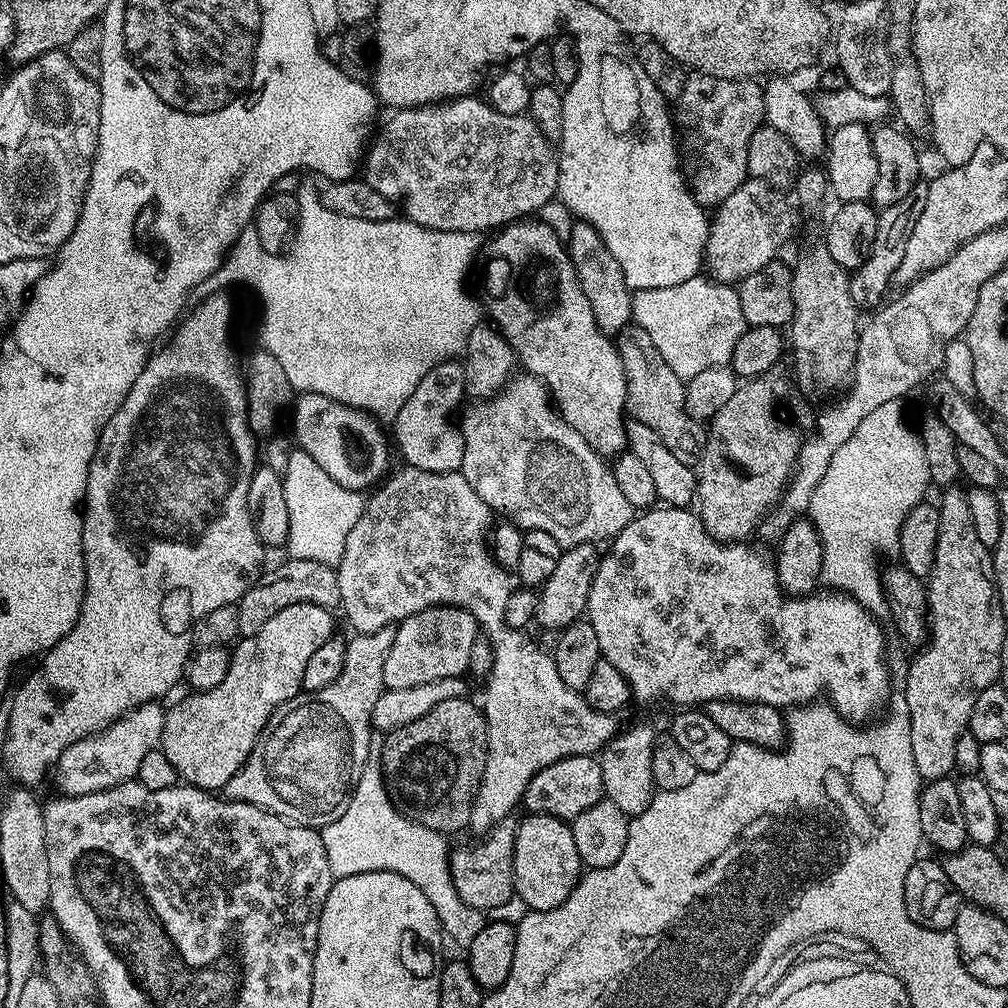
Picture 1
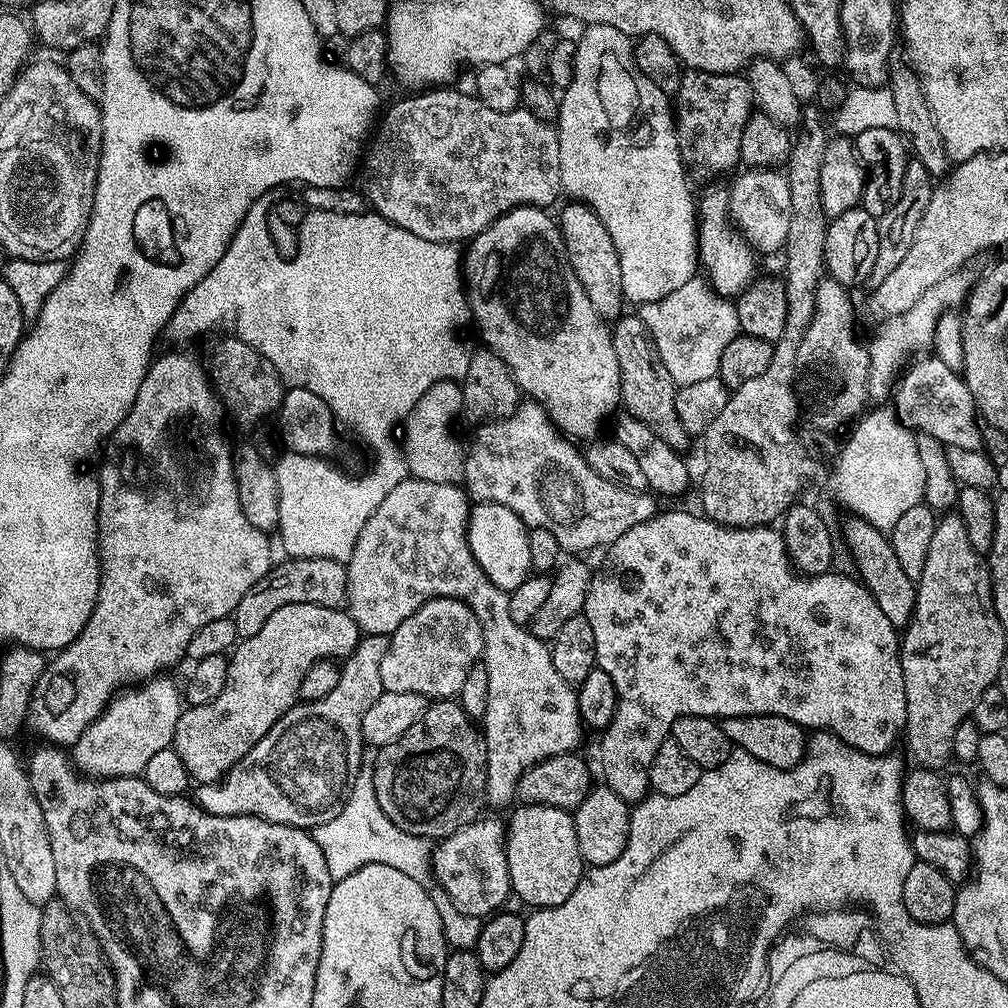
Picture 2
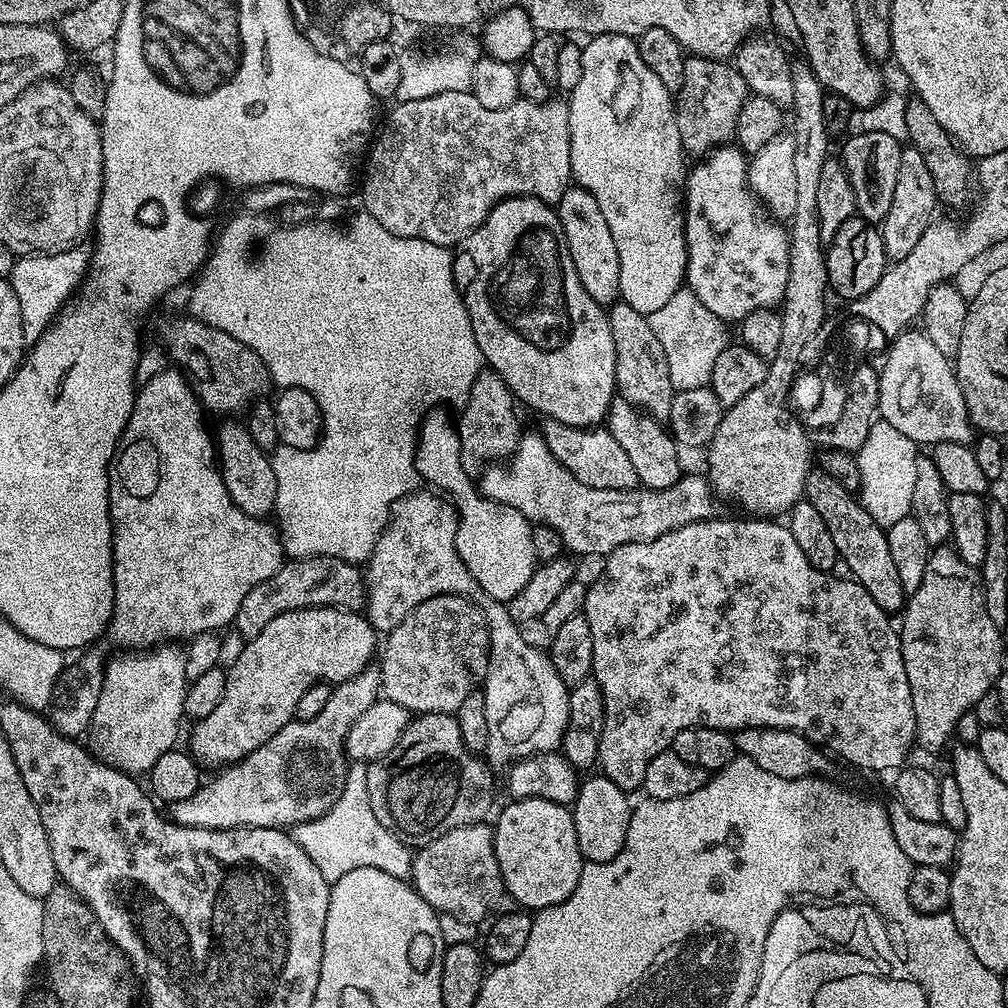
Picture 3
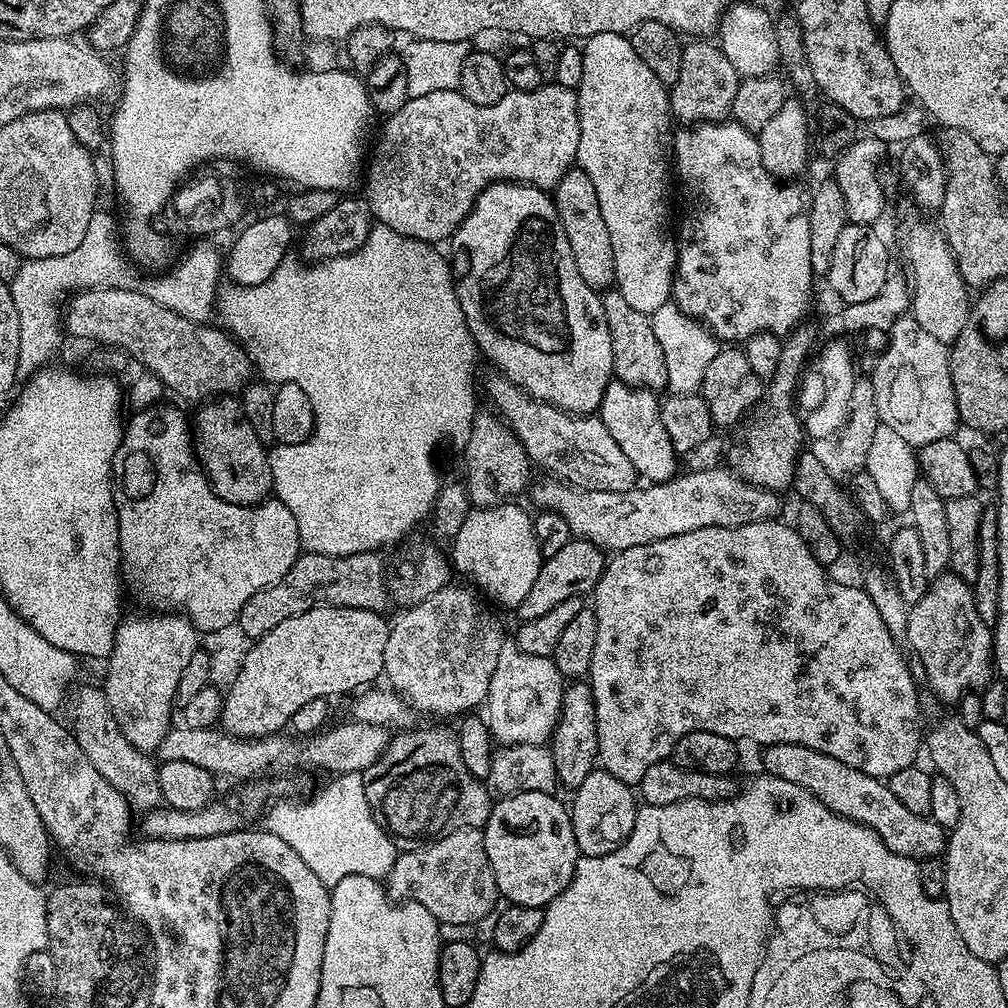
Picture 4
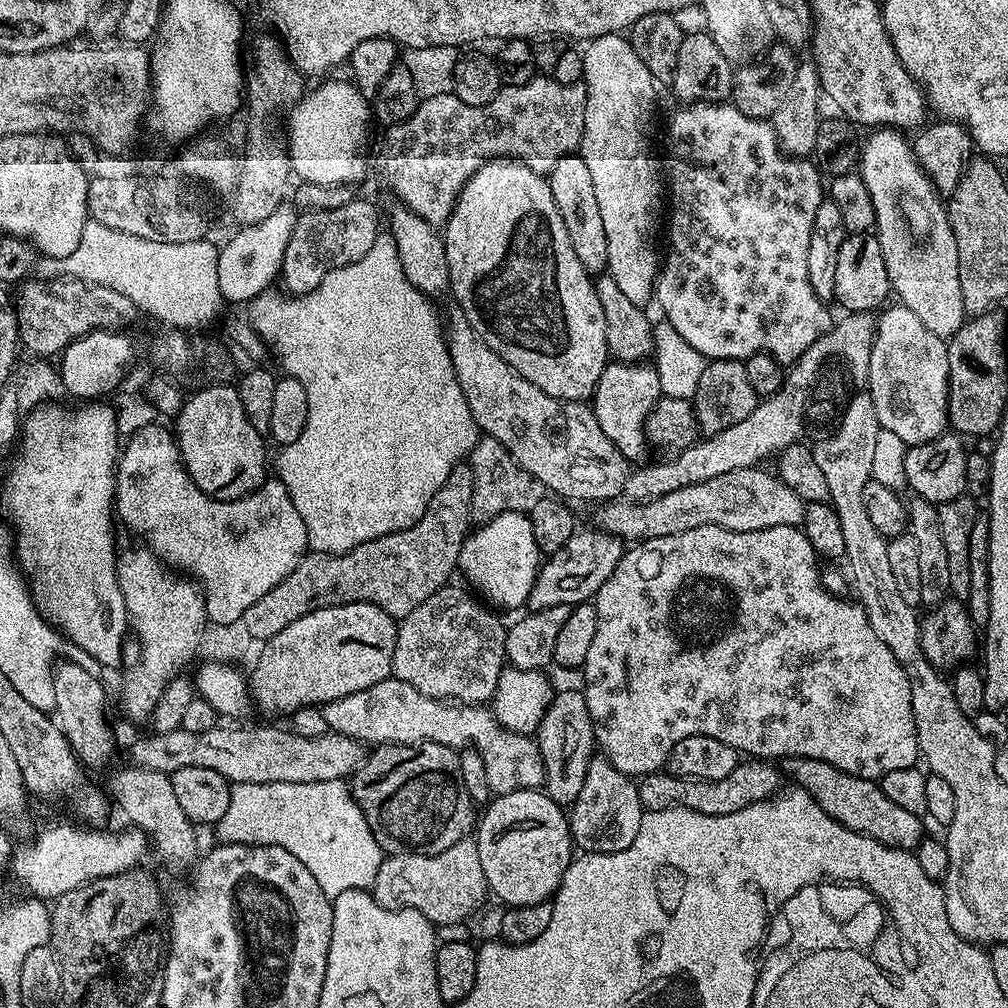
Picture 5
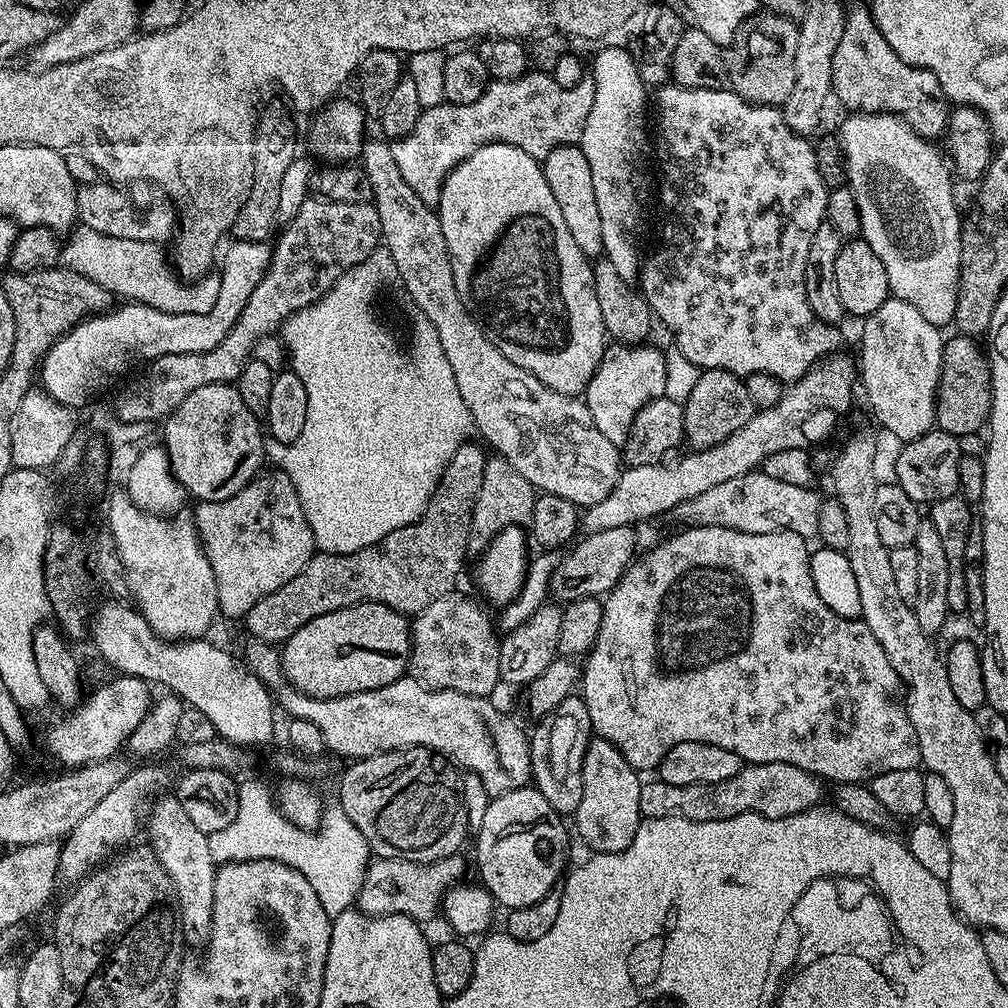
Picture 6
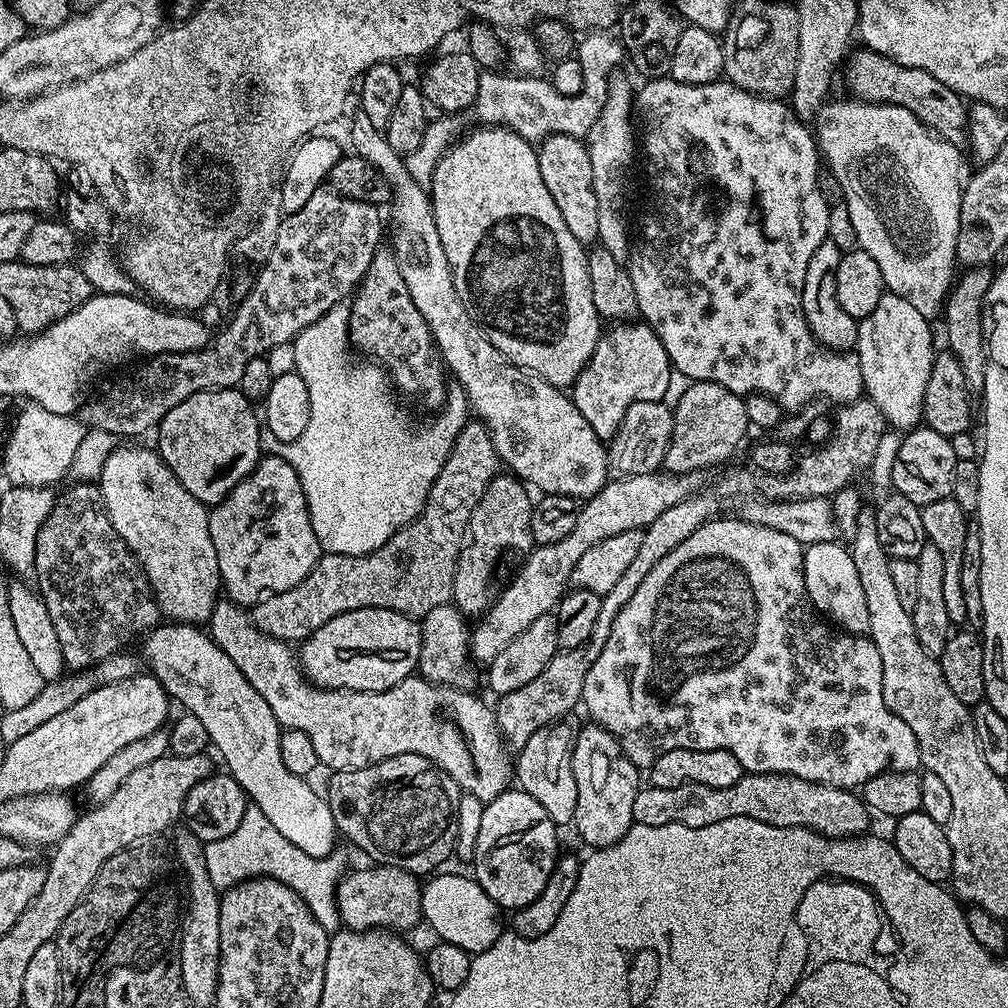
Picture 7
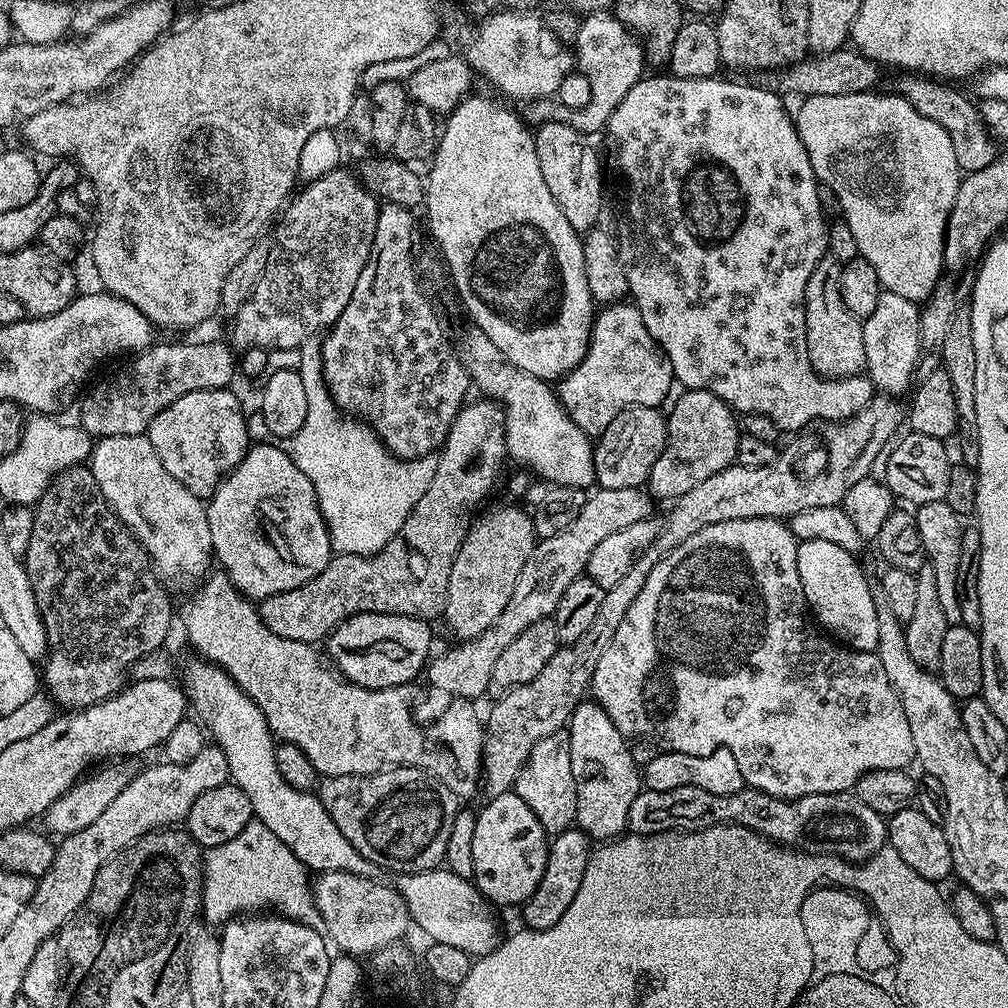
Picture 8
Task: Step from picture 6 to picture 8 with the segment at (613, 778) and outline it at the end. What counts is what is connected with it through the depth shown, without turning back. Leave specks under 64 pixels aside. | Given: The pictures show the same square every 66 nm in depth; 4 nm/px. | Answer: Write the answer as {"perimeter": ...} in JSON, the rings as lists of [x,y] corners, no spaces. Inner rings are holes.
{"perimeter":[[[581,702],[566,725],[570,742],[570,766],[578,794],[576,824],[593,841],[608,842],[627,829],[630,805],[642,791],[642,772],[618,726],[595,702]]]}

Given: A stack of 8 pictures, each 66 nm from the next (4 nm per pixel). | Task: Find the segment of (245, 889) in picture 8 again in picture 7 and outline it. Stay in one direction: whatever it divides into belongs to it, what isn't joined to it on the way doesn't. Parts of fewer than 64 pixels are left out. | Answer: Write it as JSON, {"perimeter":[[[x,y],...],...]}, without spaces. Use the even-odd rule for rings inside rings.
{"perimeter":[[[250,806],[246,814],[242,814],[242,822],[238,822],[238,827],[231,834],[204,844],[204,857],[210,882],[216,889],[227,890],[257,876],[270,876],[293,888],[327,932],[332,934],[337,931],[340,912],[336,909],[336,887],[346,872],[340,850],[333,850],[329,856],[314,858],[298,850],[294,842],[286,842],[286,838],[274,830],[270,818],[266,818],[262,810]]]}

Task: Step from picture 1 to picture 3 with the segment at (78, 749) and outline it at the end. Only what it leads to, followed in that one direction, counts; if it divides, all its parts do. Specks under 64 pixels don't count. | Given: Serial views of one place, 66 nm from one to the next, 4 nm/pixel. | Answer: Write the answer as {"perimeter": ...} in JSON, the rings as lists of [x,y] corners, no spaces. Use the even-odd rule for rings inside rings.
{"perimeter":[[[165,642],[155,650],[128,650],[124,656],[116,656],[102,672],[102,687],[98,694],[96,709],[92,715],[90,733],[92,744],[90,751],[98,760],[104,761],[121,772],[140,774],[151,773],[154,762],[162,758],[162,754],[173,751],[177,747],[176,739],[180,736],[180,720],[185,719],[184,699],[190,683],[186,674],[184,661],[185,649],[172,642]]]}

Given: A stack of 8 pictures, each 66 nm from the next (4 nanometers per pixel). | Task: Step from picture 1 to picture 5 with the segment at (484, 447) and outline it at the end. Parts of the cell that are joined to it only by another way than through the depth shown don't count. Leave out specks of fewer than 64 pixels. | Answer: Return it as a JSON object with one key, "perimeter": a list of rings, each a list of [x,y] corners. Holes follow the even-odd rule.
{"perimeter":[[[763,467],[730,470],[730,474],[718,474],[718,478],[710,478],[710,482],[700,482],[694,486],[686,486],[682,490],[674,490],[670,494],[662,494],[657,500],[643,502],[629,502],[624,498],[617,498],[611,502],[599,505],[596,512],[595,527],[602,532],[609,532],[611,536],[618,536],[625,542],[643,542],[662,538],[666,534],[682,534],[682,530],[694,530],[698,526],[722,526],[726,530],[735,532],[749,532],[750,530],[766,530],[770,526],[800,526],[804,523],[804,509],[806,502],[790,490],[790,486],[783,484],[779,476],[771,471],[763,472]]]}

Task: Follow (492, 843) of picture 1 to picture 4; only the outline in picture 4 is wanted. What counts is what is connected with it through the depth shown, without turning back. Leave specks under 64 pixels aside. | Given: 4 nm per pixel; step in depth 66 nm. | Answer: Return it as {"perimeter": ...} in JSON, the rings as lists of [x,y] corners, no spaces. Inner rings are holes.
{"perimeter":[[[459,828],[413,848],[416,848],[413,852],[401,851],[397,855],[386,877],[386,887],[393,897],[426,906],[426,910],[430,910],[440,924],[476,926],[479,920],[487,921],[497,911],[494,870],[490,870],[490,858],[486,858],[481,829]]]}

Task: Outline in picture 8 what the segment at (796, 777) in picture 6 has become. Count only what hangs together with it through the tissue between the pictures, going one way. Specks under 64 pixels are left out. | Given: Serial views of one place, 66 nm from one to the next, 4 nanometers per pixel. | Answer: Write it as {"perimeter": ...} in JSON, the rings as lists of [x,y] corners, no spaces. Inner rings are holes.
{"perimeter":[[[745,787],[738,794],[730,794],[729,796],[719,796],[718,794],[710,794],[710,790],[698,790],[697,788],[679,788],[678,790],[666,790],[665,792],[649,792],[642,790],[634,798],[633,804],[630,805],[630,814],[628,815],[627,831],[638,836],[658,836],[661,832],[671,832],[680,830],[687,826],[692,830],[699,830],[705,827],[706,822],[731,822],[740,824],[743,828],[749,828],[760,833],[761,836],[773,842],[779,842],[781,845],[787,846],[793,850],[803,850],[806,852],[815,852],[817,854],[831,853],[833,856],[839,856],[841,860],[849,862],[863,862],[870,859],[875,852],[885,847],[888,839],[888,825],[885,817],[879,816],[874,810],[870,810],[870,806],[866,806],[852,792],[836,792],[834,794],[810,794],[809,796],[800,796],[797,800],[779,800],[777,796],[771,796],[765,792],[759,792],[757,788]]]}

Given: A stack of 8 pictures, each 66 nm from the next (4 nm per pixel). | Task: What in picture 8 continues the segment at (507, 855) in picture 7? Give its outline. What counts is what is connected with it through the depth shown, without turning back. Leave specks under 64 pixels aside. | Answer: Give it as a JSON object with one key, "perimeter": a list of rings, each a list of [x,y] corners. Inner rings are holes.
{"perimeter":[[[515,790],[493,796],[487,803],[484,809],[476,812],[471,879],[484,899],[493,905],[523,905],[530,894],[538,890],[538,882],[542,882],[548,857],[549,833],[544,831],[542,822],[534,818],[534,810],[530,810],[530,806],[518,798]]]}

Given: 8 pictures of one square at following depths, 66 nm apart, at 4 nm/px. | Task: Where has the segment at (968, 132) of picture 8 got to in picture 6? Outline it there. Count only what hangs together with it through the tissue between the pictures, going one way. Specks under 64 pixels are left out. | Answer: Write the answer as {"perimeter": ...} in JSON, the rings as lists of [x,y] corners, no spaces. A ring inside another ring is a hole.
{"perimeter":[[[849,7],[844,21],[844,37],[840,48],[834,52],[832,63],[832,96],[840,99],[840,104],[849,113],[865,112],[866,114],[894,114],[901,116],[917,134],[926,140],[935,141],[943,137],[948,131],[950,117],[950,101],[938,78],[925,68],[914,68],[912,65],[902,62],[894,50],[890,50],[890,42],[882,38],[882,30],[874,22],[871,11],[867,7]]]}

